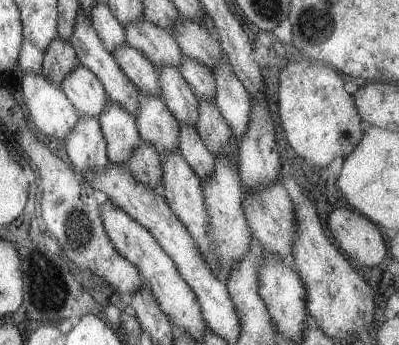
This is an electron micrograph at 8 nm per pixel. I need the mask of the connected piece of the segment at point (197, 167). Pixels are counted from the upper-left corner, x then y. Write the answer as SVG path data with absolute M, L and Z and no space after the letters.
M179 124L179 150L201 181L209 179L215 171L216 157L205 147L199 132L191 125Z

